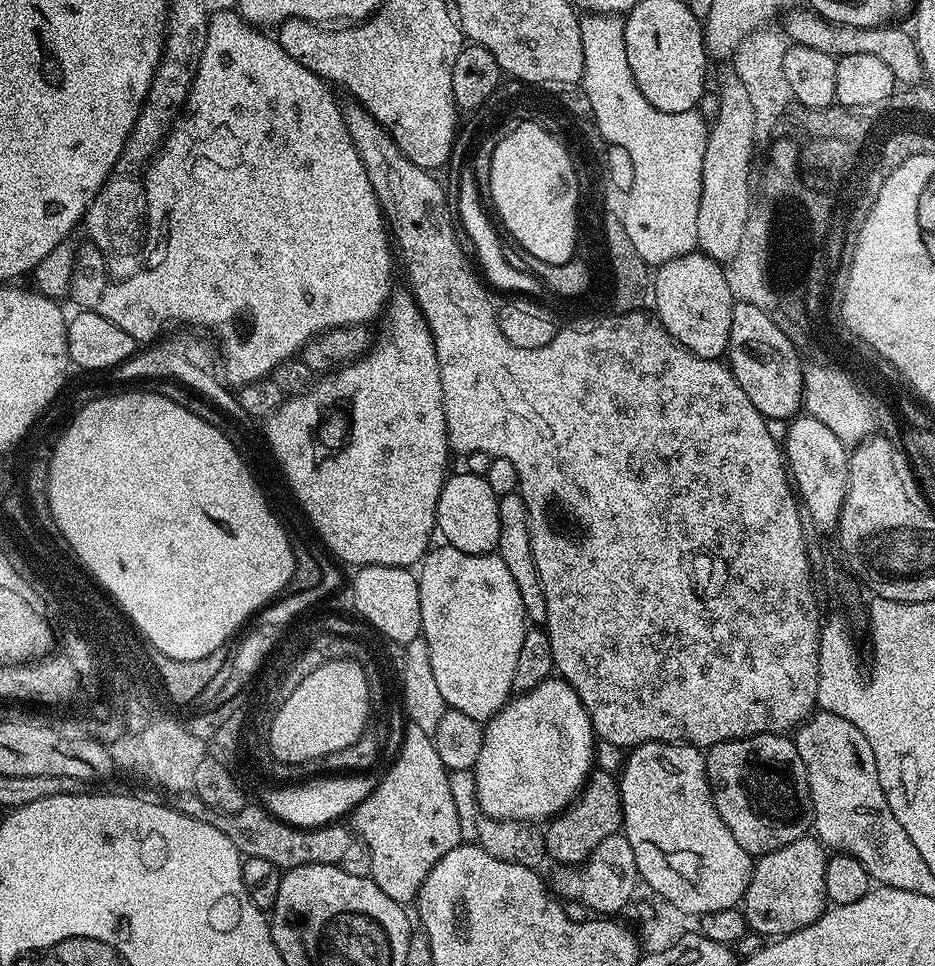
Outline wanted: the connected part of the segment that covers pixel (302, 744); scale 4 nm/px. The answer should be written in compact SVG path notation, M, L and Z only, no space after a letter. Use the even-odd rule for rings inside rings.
M326 660L314 670L314 674L306 674L290 698L286 698L272 718L268 728L267 751L276 764L297 764L321 760L326 754L334 754L334 750L342 750L359 738L364 729L369 727L368 688L363 668L356 660Z

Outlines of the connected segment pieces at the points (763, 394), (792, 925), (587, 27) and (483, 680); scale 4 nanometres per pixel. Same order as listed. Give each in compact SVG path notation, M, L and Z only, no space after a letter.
M733 303L726 363L732 369L738 386L746 390L746 398L750 398L761 415L772 422L787 422L802 408L802 363L791 338L787 331L779 329L756 306Z
M812 834L759 857L742 901L747 927L760 936L768 936L764 938L779 938L813 924L826 911L827 865L826 848Z
M593 13L585 15L580 22L583 46L582 91L585 92L593 110L594 123L606 143L621 146L633 159L634 185L626 193L622 208L624 229L649 266L669 264L683 259L697 249L698 210L701 206L706 142L710 131L699 111L660 111L646 101L638 90L633 72L626 59L624 20L617 15Z
M451 546L443 547L433 547L418 568L422 610L420 630L429 647L435 683L447 707L487 722L508 703L514 692L514 674L518 670L518 656L522 654L526 631L522 594L518 594L518 586L514 586L514 578L498 554L479 556Z

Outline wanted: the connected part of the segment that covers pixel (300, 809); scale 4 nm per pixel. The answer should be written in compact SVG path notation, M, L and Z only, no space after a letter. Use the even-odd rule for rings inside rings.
M328 774L323 778L309 778L303 782L288 782L272 788L262 796L263 807L273 816L295 828L322 828L347 817L376 788L377 777L372 774Z

